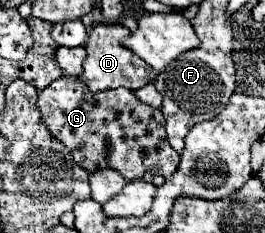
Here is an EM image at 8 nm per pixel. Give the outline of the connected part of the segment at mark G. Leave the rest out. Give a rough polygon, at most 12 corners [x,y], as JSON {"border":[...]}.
{"border":[[60,76],[38,108],[88,172],[170,178],[162,112]]}

